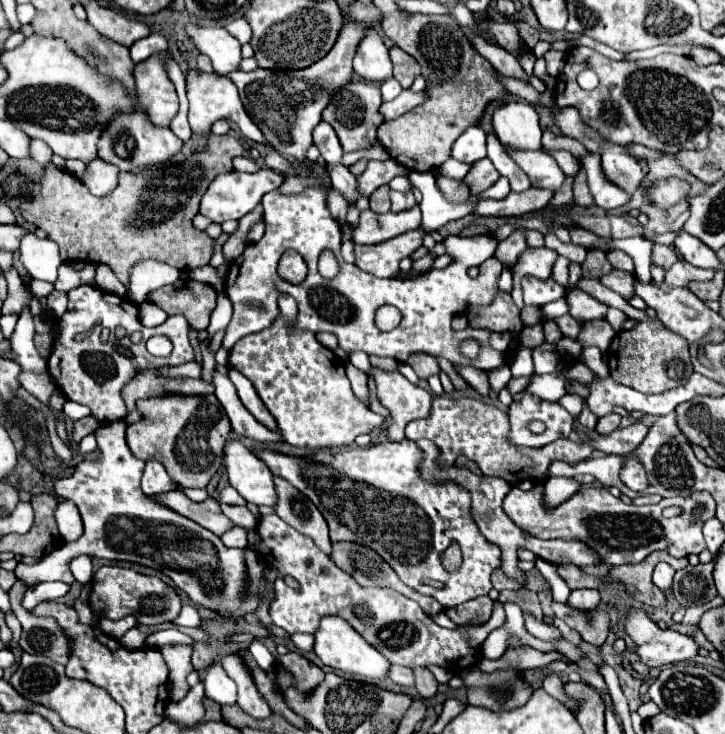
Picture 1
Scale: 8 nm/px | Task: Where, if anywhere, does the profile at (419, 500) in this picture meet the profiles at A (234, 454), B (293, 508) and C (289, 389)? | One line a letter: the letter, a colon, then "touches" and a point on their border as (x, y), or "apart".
A: touches (264, 462)
B: touches (311, 502)
C: touches (333, 450)

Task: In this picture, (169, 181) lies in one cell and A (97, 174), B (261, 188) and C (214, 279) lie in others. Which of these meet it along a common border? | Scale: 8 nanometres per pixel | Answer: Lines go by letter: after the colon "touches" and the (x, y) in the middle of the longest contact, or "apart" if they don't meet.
A: touches (96, 194)
B: touches (208, 186)
C: touches (197, 266)

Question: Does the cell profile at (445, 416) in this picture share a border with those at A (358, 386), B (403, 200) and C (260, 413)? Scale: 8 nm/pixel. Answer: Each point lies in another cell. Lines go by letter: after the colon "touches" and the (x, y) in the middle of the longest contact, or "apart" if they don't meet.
A: apart
B: apart
C: apart

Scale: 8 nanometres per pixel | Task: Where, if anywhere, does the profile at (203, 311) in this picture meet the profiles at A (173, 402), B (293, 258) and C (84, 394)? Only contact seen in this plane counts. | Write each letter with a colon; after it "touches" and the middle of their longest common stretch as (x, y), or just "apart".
A: apart
B: apart
C: touches (185, 318)

